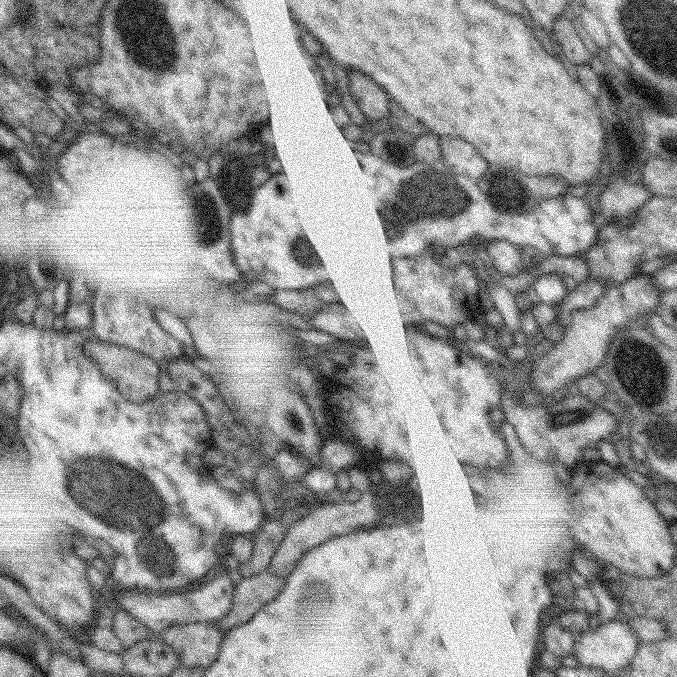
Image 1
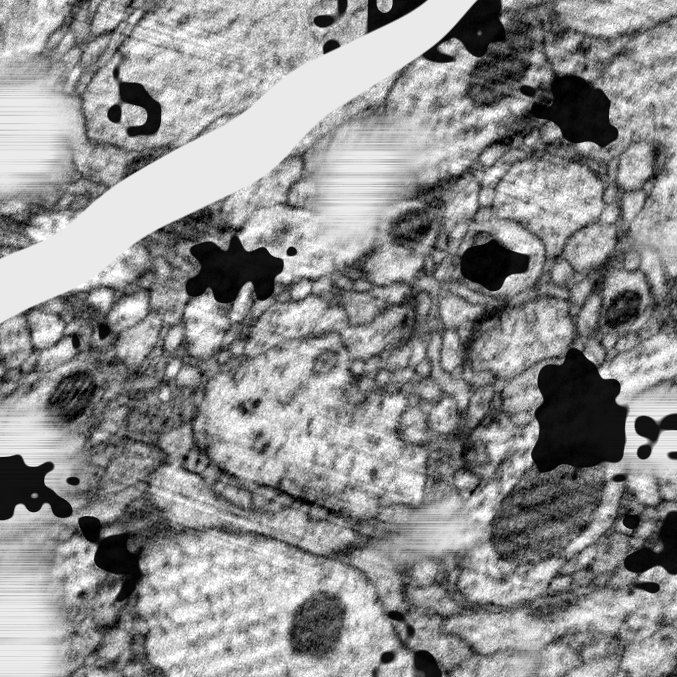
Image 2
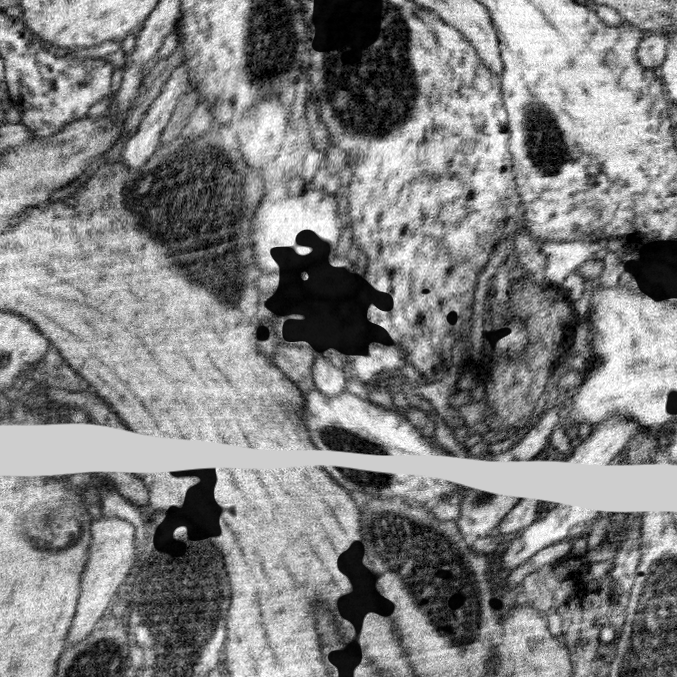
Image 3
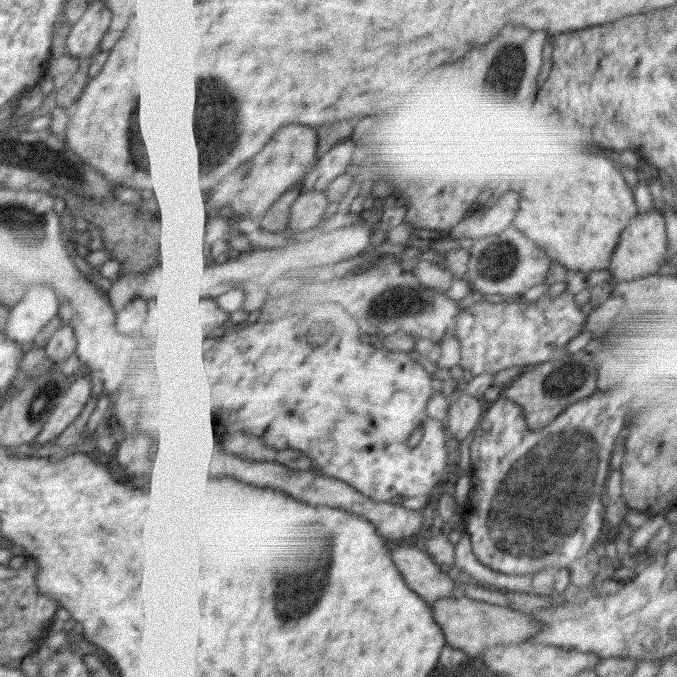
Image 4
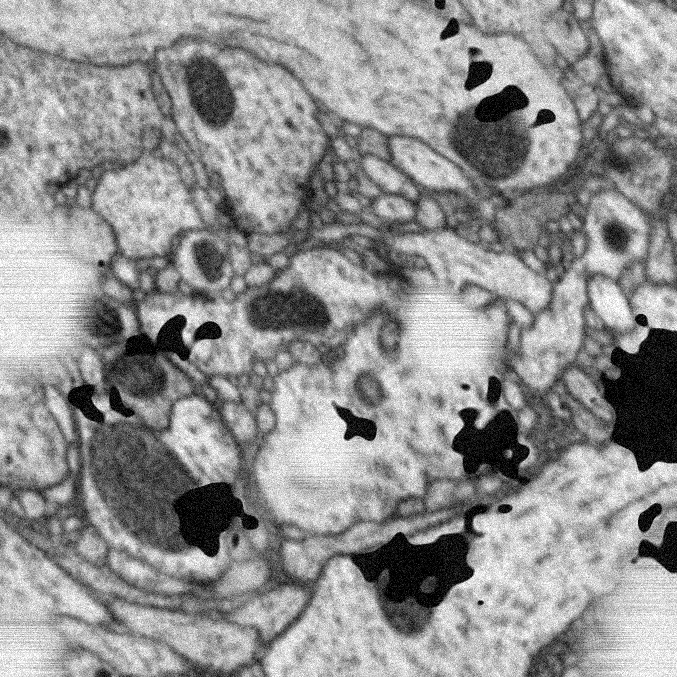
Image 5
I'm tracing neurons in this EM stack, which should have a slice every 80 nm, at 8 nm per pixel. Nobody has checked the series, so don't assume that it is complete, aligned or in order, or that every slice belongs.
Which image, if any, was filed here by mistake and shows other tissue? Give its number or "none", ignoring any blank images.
3

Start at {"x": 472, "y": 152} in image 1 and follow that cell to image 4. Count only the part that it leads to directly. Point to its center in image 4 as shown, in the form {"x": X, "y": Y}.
{"x": 281, "y": 164}

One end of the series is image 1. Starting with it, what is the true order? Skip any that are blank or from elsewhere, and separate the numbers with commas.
1, 2, 4, 5

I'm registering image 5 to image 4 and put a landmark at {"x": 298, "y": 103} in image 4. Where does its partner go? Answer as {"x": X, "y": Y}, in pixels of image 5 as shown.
{"x": 410, "y": 122}

